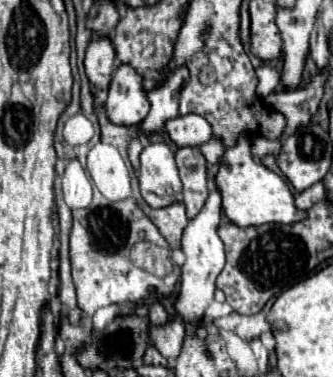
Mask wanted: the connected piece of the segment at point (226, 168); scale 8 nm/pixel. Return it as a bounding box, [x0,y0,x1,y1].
[215,132,307,226]

